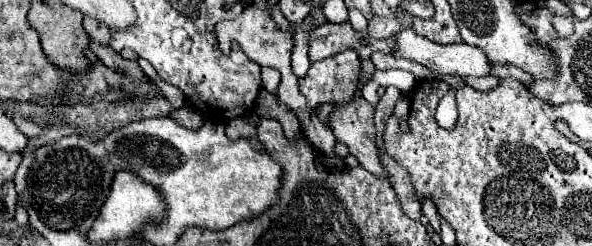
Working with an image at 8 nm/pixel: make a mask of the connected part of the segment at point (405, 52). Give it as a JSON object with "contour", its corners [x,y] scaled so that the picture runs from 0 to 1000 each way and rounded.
{"contour":[[[688,114],[681,130],[671,138],[667,154],[667,195],[660,211],[660,228],[667,236],[684,236],[694,252],[708,252],[715,268],[721,268],[725,285],[738,293],[738,301],[789,301],[789,309],[819,309],[826,301],[826,268],[829,252],[823,244],[823,228],[816,228],[816,211],[802,187],[789,187],[782,171],[775,179],[735,179],[715,146],[708,146],[701,122]]]}

